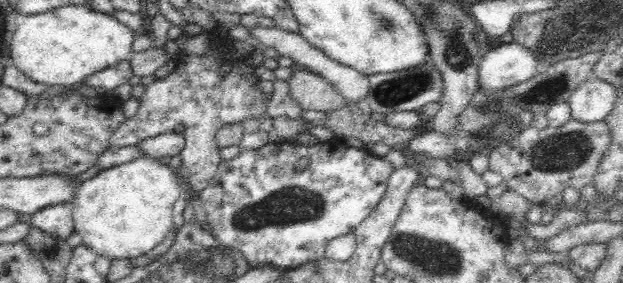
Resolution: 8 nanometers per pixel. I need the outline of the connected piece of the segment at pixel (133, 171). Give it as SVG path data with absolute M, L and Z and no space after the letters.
M143 155L128 163L100 170L92 179L78 186L72 201L54 203L39 209L31 215L30 222L32 226L41 229L44 233L62 239L66 239L72 231L77 231L82 237L83 244L92 251L112 259L128 259L128 257L149 255L150 250L166 237L166 233L173 226L172 208L180 195L181 179L174 169L168 164L162 164L154 158Z

